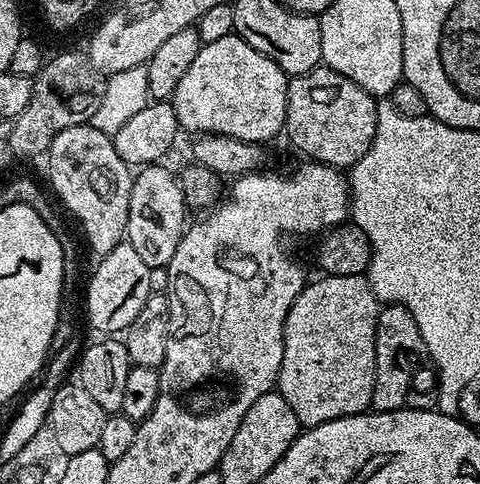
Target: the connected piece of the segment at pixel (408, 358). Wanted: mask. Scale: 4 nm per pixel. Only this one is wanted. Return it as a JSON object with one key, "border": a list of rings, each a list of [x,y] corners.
{"border":[[[392,304],[382,305],[377,311],[375,332],[375,384],[371,392],[371,406],[374,411],[400,410],[408,403],[405,401],[413,386],[413,373],[424,354],[423,336],[419,336],[419,328],[411,312]]]}

